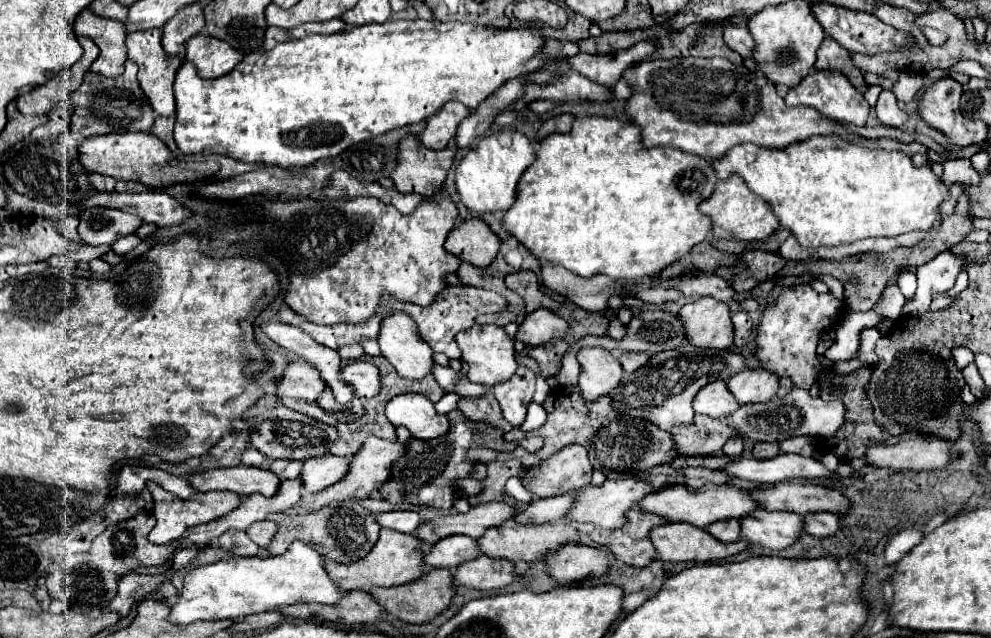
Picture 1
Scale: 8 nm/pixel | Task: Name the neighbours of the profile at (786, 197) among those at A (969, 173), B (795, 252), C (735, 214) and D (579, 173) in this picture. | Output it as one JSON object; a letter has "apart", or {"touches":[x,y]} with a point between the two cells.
{"A":{"touches":[944,182]},"B":{"touches":[799,243]},"C":{"touches":[754,193]},"D":{"touches":[714,169]}}

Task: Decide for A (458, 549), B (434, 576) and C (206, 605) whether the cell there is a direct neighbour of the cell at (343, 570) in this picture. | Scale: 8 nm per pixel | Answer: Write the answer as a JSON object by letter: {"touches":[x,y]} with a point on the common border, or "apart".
{"A":{"touches":[424,555]},"B":{"touches":[397,585]},"C":{"touches":[330,578]}}

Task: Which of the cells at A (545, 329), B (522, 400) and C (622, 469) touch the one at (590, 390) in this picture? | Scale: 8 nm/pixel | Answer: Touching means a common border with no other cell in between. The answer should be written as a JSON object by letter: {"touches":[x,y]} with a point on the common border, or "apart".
{"A":"apart","B":"apart","C":{"touches":[587,399]}}

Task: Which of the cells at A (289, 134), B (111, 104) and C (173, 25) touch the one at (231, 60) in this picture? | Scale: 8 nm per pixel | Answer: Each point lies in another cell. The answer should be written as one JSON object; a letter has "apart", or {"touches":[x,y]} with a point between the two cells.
{"A":{"touches":[213,77]},"B":"apart","C":{"touches":[188,39]}}

